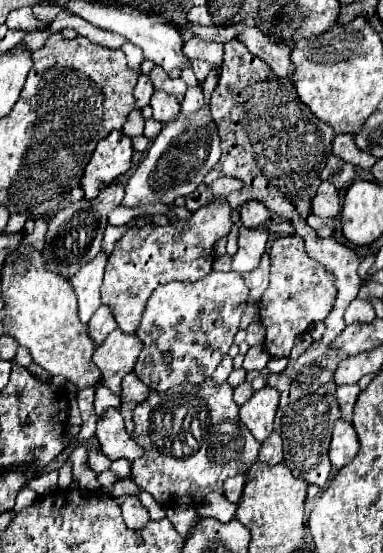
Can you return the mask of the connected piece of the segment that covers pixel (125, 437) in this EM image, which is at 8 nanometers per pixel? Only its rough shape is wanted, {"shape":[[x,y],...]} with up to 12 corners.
{"shape":[[116,408],[98,416],[96,438],[110,460],[132,462],[142,448]]}

